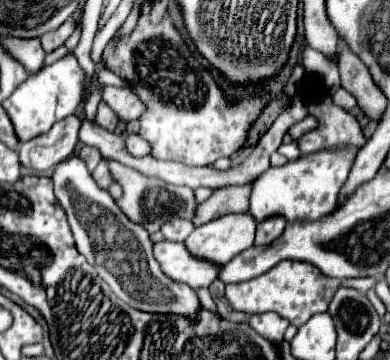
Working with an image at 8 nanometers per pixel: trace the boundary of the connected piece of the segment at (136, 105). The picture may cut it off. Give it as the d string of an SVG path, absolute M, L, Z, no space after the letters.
M103 87L103 101L119 115L123 121L137 119L145 113L145 103L129 87Z

